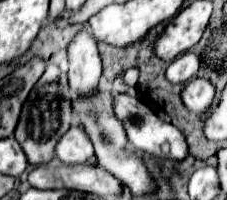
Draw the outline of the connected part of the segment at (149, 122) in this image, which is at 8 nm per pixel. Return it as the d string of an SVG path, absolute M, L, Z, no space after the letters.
M115 95L115 113L123 121L127 137L133 143L135 151L139 151L143 155L161 157L161 159L173 159L173 161L183 161L187 157L189 147L187 147L183 133L175 125L161 121L155 115L155 111L147 103L143 103L141 99L129 97L129 95Z

